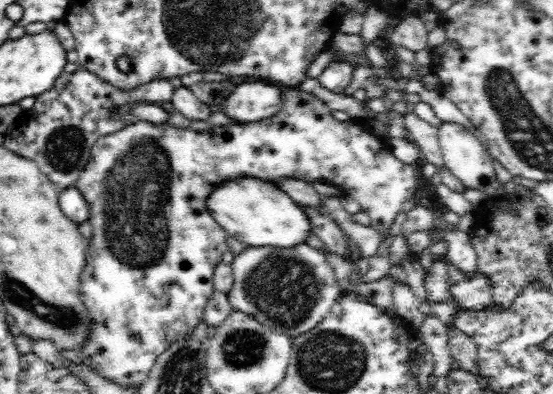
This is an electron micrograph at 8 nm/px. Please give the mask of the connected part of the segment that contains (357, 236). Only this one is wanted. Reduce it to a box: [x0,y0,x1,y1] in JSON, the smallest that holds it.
[321,198,387,258]

